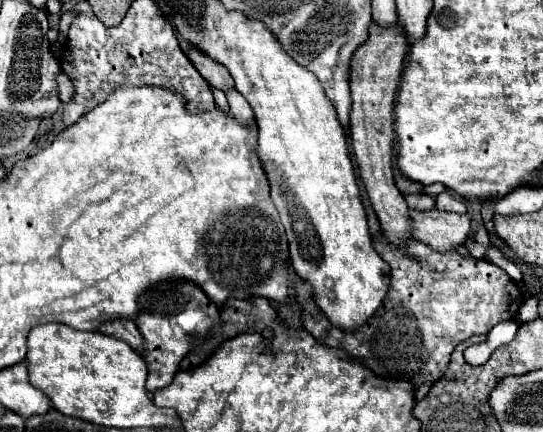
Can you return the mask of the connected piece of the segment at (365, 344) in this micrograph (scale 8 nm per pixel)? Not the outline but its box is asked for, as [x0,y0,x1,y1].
[295,234,525,390]

